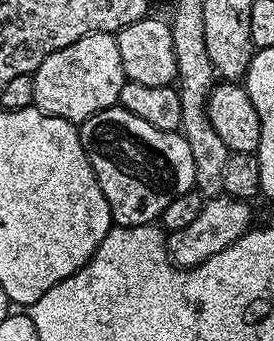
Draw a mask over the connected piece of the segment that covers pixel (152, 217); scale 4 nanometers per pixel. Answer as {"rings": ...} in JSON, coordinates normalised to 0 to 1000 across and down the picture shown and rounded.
{"rings":[[[431,305],[325,337],[310,355],[285,361],[281,378],[325,457],[325,481],[369,540],[369,563],[383,563],[383,587],[398,587],[405,636],[431,660],[529,663],[562,654],[635,581],[715,543],[704,455],[664,390],[558,375],[558,364],[515,352],[515,340],[485,340],[485,328]]]}

